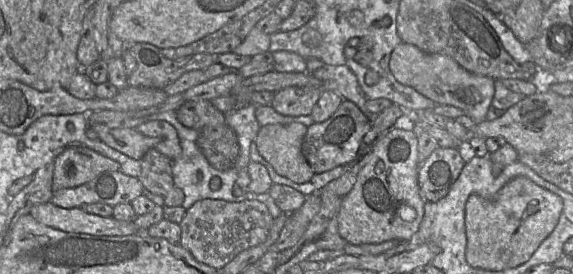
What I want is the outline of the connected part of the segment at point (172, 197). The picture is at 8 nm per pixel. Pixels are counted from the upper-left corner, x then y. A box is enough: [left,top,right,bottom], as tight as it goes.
[138,148,184,206]

